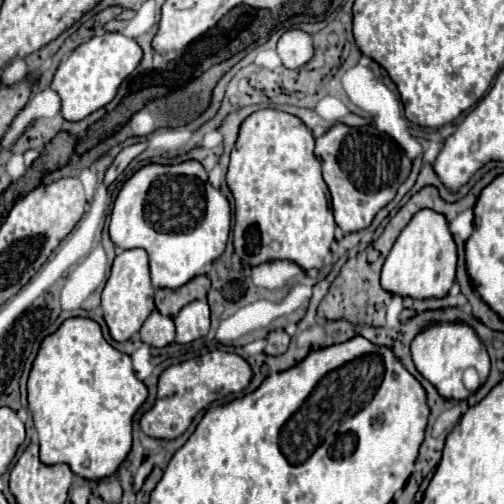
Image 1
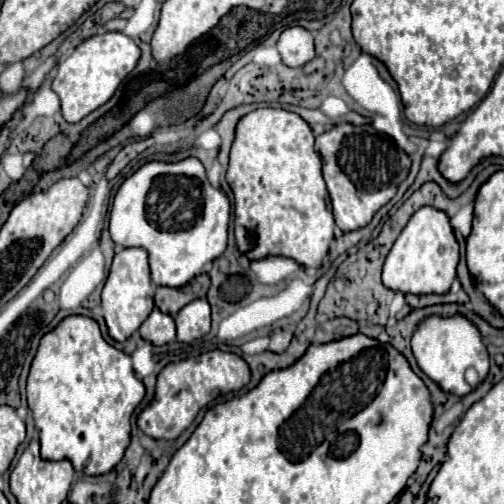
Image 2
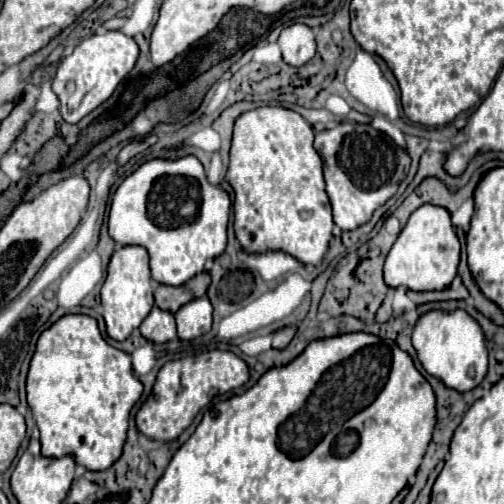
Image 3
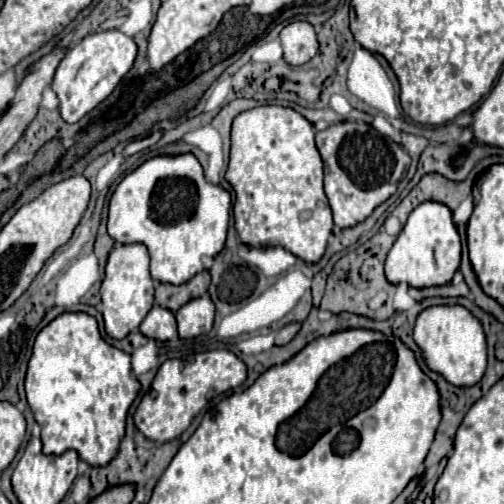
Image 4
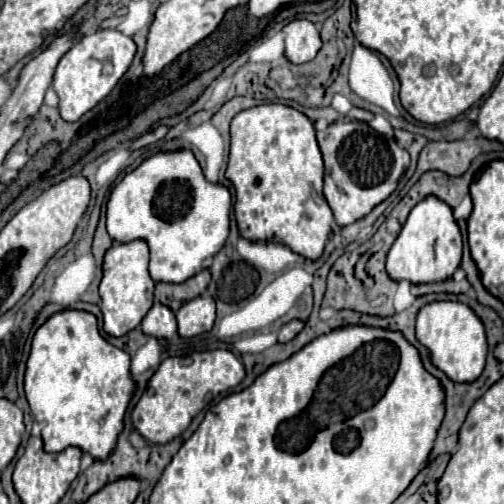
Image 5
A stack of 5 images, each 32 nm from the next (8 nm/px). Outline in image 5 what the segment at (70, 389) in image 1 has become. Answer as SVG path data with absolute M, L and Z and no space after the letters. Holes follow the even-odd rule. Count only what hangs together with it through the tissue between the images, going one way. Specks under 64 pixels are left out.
M62 310L52 314L32 338L24 390L34 420L42 426L46 452L60 452L68 446L78 446L82 452L92 454L92 458L104 460L104 456L108 456L116 446L116 438L124 426L124 412L132 398L134 382L130 378L130 356L102 338L94 314L84 310ZM102 416L106 418L104 424L100 424Z

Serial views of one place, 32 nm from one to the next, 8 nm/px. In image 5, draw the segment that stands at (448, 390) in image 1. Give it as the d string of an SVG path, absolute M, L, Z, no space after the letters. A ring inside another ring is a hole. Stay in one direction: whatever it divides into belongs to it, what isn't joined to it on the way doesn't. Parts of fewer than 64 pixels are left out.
M440 300L422 306L416 320L416 336L430 350L434 364L454 382L472 382L482 374L488 352L486 332L482 320L470 306L452 300Z

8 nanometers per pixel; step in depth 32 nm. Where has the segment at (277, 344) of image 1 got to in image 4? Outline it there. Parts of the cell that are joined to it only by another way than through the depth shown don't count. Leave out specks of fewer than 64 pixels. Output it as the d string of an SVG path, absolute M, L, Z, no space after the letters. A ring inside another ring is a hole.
M290 322L290 324L286 324L284 328L280 328L278 330L278 334L276 334L276 344L288 344L296 334L298 334L298 330L300 330L300 324L298 322Z

